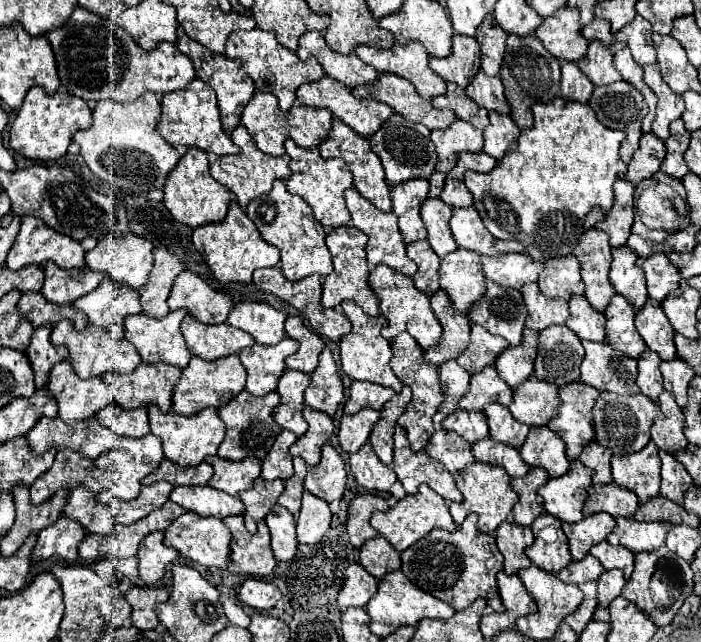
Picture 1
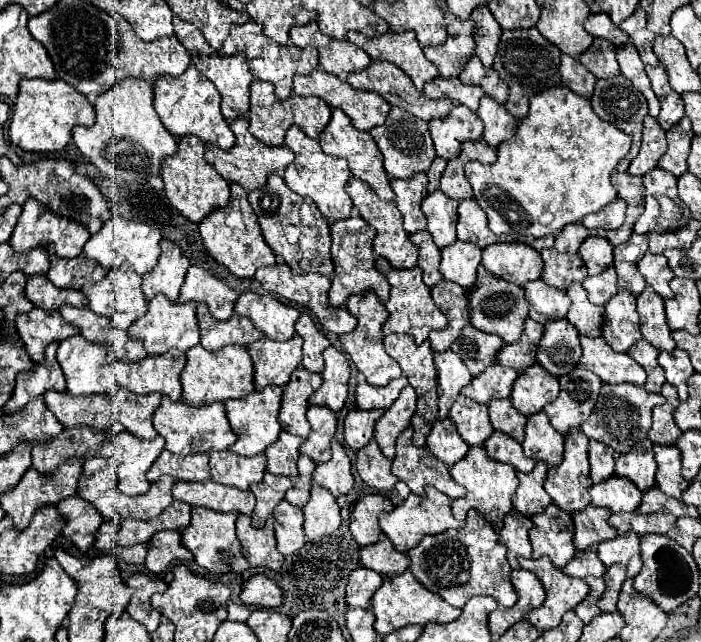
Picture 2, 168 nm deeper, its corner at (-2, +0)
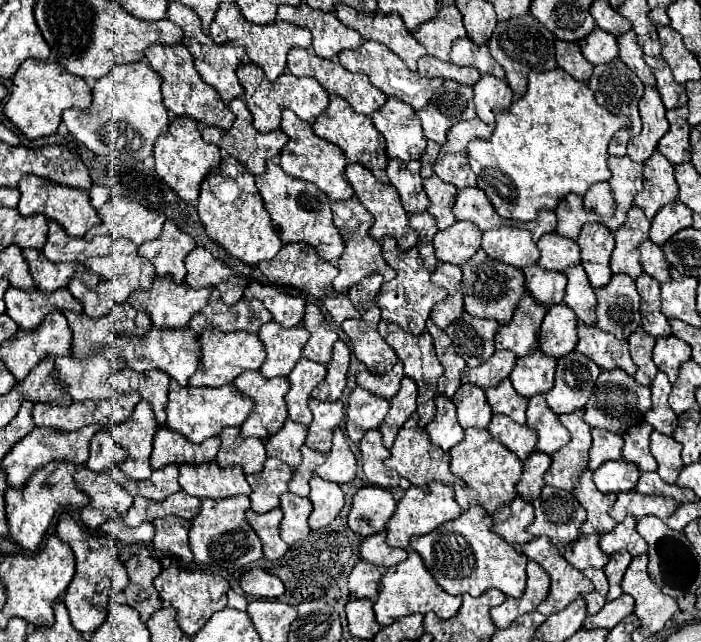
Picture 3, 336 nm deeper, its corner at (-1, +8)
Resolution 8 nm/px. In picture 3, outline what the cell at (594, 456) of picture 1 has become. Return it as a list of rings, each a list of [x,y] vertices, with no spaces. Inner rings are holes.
[[[592,429],[592,447],[590,447],[590,463],[588,467],[596,471],[602,463],[610,459],[622,459],[622,437],[618,433],[610,433],[604,429]]]

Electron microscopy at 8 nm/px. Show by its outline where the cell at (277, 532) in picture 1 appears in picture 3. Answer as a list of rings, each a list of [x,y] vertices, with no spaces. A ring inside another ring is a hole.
[[[284,493],[280,499],[280,509],[284,511],[282,519],[282,539],[292,545],[300,539],[306,539],[310,533],[308,517],[312,513],[312,503],[306,497],[296,497],[294,493]]]

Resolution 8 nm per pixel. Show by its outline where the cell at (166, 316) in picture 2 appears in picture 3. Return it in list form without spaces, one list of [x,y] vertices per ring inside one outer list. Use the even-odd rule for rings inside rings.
[[[155,278],[150,289],[138,289],[128,297],[136,309],[150,313],[152,325],[156,327],[186,327],[194,313],[198,313],[212,293],[212,289],[192,289],[188,285],[176,285],[172,281]]]

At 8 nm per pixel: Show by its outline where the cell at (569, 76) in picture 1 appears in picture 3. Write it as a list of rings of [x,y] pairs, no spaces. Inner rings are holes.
[[[556,39],[556,61],[576,81],[588,83],[588,79],[592,77],[592,63],[588,63],[584,59],[584,55],[580,53],[578,43],[568,43],[568,41]]]

